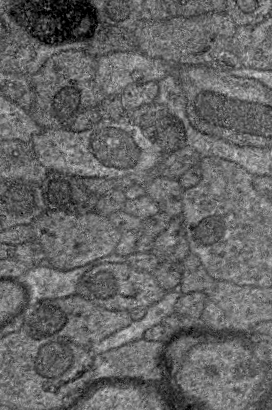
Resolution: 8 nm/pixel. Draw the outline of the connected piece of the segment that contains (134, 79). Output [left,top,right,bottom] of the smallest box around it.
[96,50,174,96]

